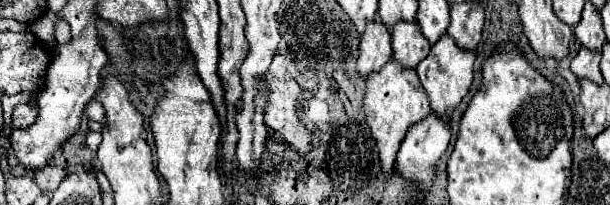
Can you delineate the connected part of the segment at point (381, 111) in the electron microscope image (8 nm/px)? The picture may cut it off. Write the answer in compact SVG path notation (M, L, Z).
M391 59L379 71L371 73L371 77L367 77L365 117L375 135L375 141L379 145L379 157L381 157L385 175L389 175L395 165L395 153L399 151L399 145L401 145L409 125L427 117L427 113L431 113L429 99L421 87L421 81L419 81L415 69L407 69L401 63L397 63L395 59Z

